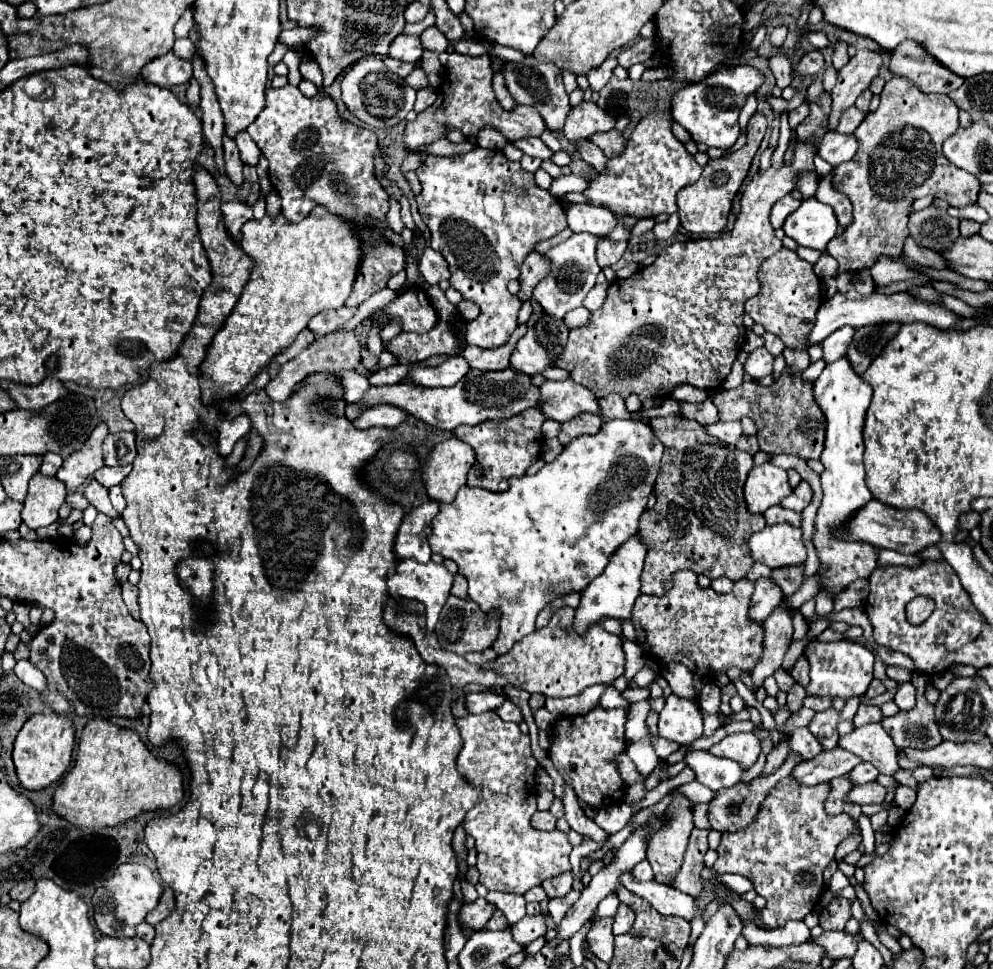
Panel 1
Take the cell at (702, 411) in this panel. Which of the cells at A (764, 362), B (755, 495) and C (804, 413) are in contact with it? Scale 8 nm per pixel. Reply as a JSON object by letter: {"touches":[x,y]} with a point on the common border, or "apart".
{"A":"apart","B":"apart","C":{"touches":[716,409]}}

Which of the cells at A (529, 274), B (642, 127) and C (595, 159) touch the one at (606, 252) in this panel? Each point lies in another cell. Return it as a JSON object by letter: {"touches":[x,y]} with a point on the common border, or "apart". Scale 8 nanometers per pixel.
{"A":"apart","B":{"touches":[618,240]},"C":"apart"}

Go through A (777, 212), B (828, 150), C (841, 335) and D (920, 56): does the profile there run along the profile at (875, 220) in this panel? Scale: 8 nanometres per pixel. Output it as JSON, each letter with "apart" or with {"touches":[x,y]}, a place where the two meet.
{"A":"apart","B":{"touches":[855,152]},"C":"apart","D":{"touches":[919,88]}}

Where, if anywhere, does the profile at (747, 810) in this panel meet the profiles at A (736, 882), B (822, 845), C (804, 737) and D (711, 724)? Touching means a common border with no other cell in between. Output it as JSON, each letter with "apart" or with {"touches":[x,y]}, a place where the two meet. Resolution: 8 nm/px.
{"A":"apart","B":{"touches":[758,809]},"C":{"touches":[798,753]},"D":"apart"}

